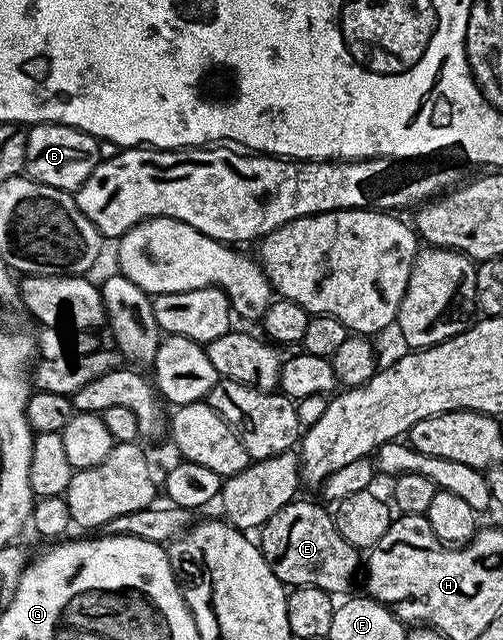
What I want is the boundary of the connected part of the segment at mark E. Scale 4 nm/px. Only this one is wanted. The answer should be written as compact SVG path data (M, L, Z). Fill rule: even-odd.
M295 500L290 502L276 516L272 516L266 523L260 527L262 542L260 549L262 555L266 557L266 563L272 568L272 572L281 580L282 585L287 588L296 586L315 586L321 590L326 590L332 596L345 595L350 585L354 582L354 577L360 574L360 551L357 546L348 544L344 536L334 526L334 520L331 511L325 505L317 506L314 502L301 502Z

